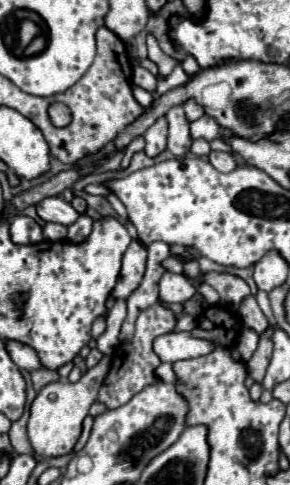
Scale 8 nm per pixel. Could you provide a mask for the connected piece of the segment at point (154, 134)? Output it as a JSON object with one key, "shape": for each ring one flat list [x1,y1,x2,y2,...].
{"shape":[[160,117,146,133,144,133,144,141,146,141,146,147,144,147,144,153,148,157,158,157,164,149,166,149,166,129,168,129,168,123,164,117]]}

